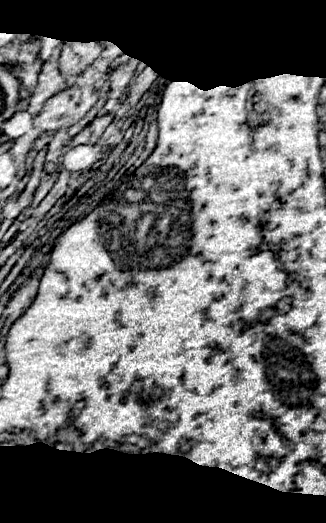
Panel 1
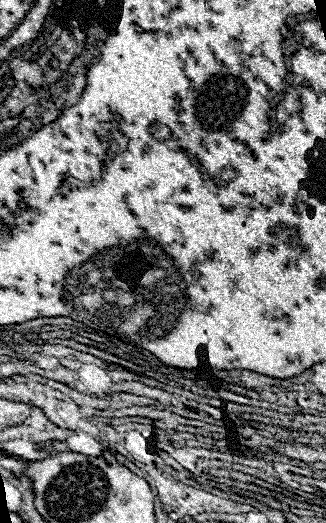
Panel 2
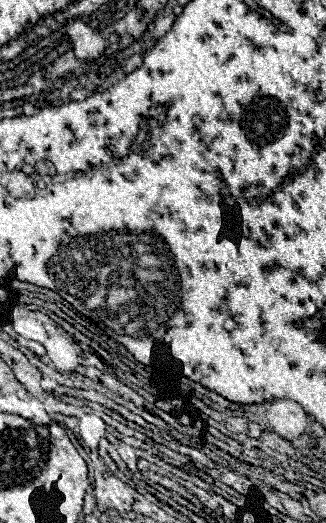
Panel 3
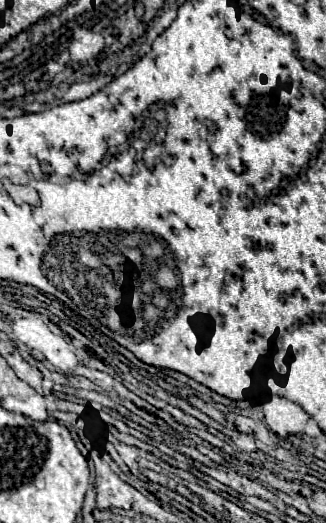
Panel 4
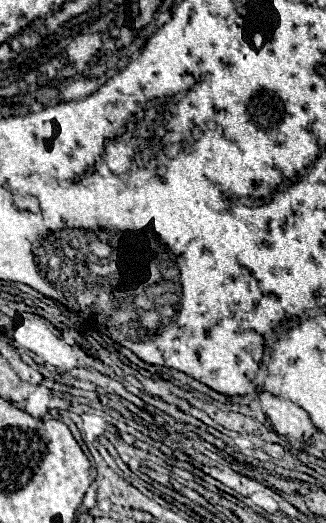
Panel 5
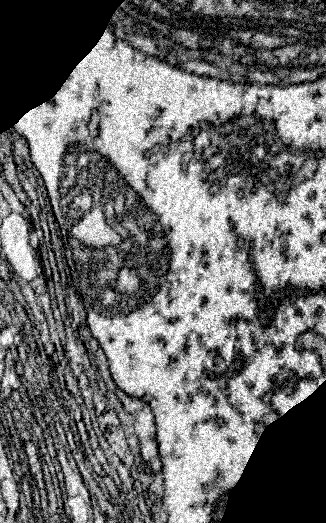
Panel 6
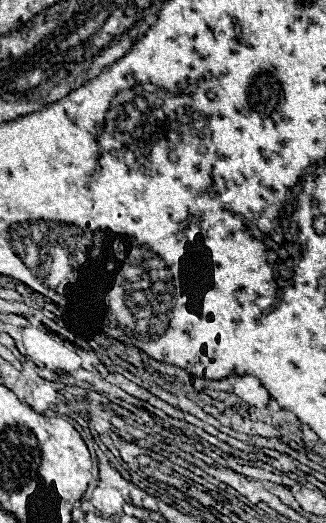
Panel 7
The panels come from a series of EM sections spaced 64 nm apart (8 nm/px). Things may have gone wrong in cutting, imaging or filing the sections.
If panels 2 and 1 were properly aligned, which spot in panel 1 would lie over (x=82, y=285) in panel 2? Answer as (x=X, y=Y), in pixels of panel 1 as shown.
(x=171, y=178)

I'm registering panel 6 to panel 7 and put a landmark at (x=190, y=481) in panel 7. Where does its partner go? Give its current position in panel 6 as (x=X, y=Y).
(x=36, y=443)

